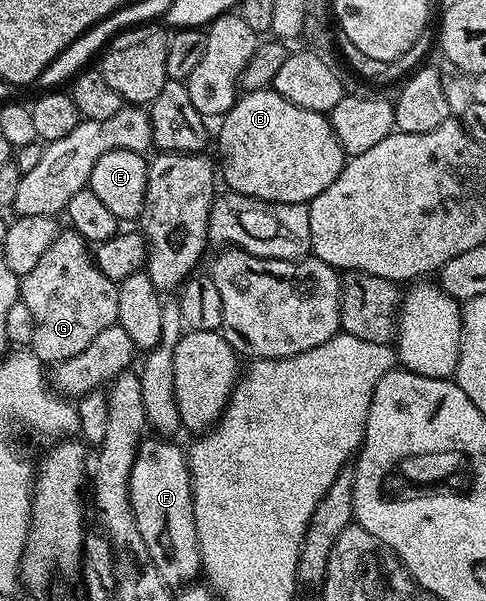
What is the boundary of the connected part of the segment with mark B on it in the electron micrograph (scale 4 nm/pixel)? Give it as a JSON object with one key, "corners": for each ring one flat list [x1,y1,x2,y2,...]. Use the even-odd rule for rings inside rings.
{"corners":[[270,87,243,92,225,117,221,118,219,125,222,126,218,129,217,156,221,168,222,165,226,168,225,188,231,193,276,203,309,203,316,195,320,195,320,191,324,191,324,187,328,187,328,183,338,178,342,166,348,160,332,131,327,114,296,107,296,103,288,103,288,99]]}

